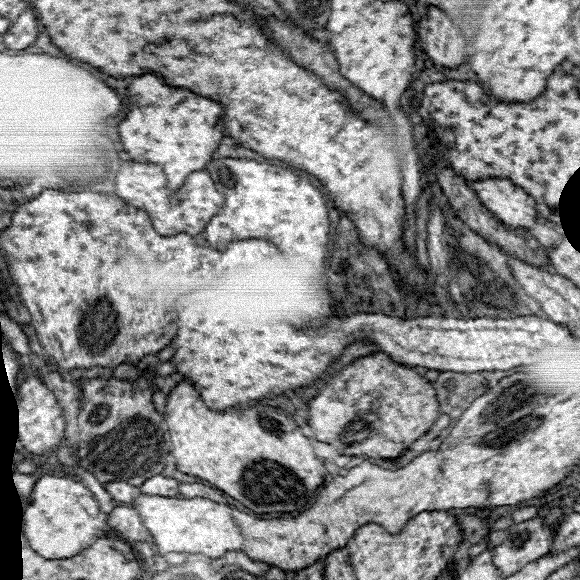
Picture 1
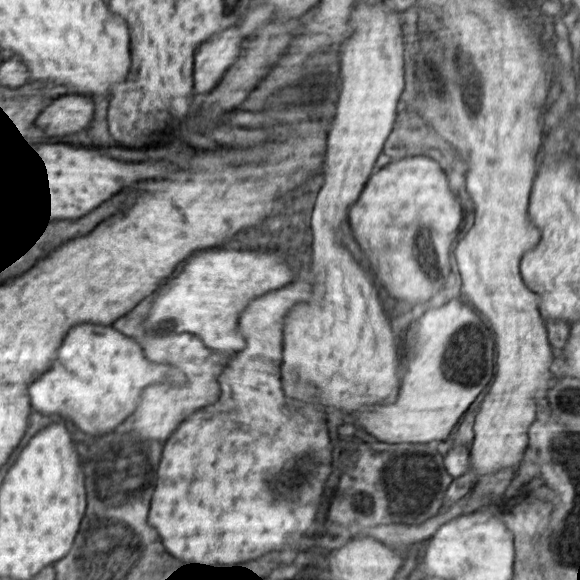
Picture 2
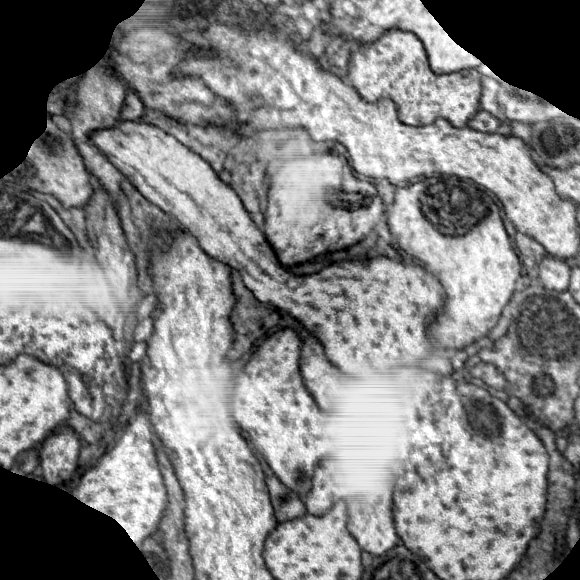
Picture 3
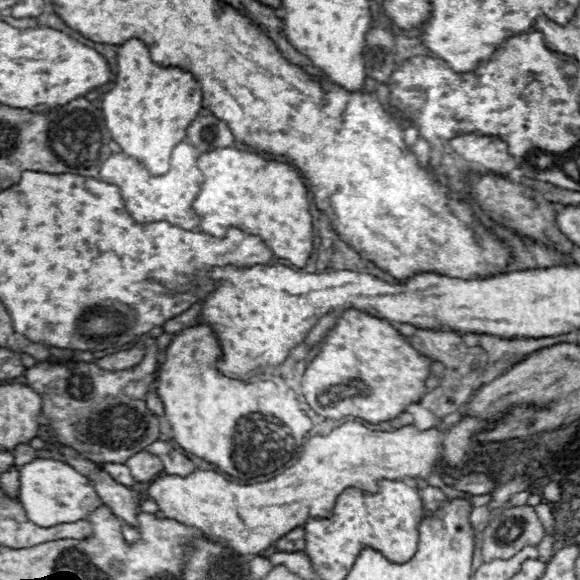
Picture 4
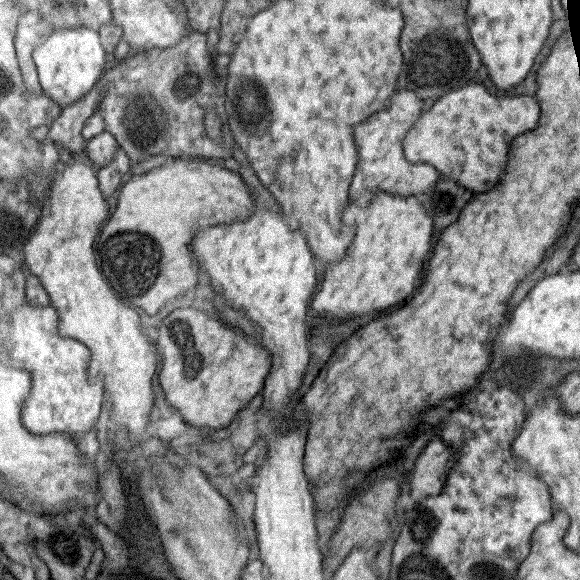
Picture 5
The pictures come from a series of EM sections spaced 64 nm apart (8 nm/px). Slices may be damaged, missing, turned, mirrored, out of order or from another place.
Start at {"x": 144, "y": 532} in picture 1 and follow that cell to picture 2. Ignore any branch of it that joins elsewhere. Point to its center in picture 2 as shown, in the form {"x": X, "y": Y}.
{"x": 493, "y": 484}

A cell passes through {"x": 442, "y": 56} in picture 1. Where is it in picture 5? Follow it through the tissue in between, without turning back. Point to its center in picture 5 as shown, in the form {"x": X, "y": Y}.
{"x": 579, "y": 394}

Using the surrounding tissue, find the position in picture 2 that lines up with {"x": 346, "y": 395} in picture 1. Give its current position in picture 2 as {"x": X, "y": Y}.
{"x": 384, "y": 253}

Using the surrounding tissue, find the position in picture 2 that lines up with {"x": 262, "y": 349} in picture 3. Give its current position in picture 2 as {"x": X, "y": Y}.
{"x": 269, "y": 253}

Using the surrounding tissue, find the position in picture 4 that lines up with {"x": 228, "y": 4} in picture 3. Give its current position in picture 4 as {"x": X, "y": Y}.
{"x": 543, "y": 470}

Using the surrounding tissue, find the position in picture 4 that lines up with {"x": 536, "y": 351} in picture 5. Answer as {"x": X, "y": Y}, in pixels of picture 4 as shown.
{"x": 359, "y": 45}

